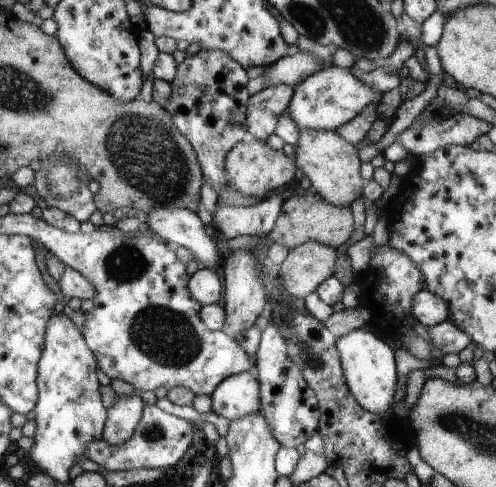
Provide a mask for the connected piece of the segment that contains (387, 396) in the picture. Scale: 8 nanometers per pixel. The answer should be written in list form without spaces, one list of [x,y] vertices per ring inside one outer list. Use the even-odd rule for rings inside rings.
[[[358,328],[337,339],[337,349],[341,357],[341,367],[345,371],[346,384],[353,393],[358,404],[370,412],[388,416],[394,394],[396,394],[396,362],[394,351],[383,336],[376,334],[375,330]]]

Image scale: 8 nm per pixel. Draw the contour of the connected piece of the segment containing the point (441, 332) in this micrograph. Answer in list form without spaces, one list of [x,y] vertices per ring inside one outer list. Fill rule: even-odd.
[[[450,320],[428,328],[428,334],[430,334],[432,346],[440,350],[443,356],[450,353],[458,354],[473,342],[468,333],[458,328]]]

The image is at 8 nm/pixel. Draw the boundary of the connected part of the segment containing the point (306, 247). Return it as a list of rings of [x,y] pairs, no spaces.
[[[305,242],[292,248],[280,265],[278,278],[294,298],[306,298],[334,274],[336,251],[328,244]]]

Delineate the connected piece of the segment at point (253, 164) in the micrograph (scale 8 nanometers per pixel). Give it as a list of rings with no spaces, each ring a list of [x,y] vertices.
[[[249,138],[238,143],[229,151],[226,159],[226,173],[233,190],[238,190],[244,196],[266,197],[268,192],[282,188],[286,183],[295,178],[297,163],[282,150],[272,149],[265,141]]]

